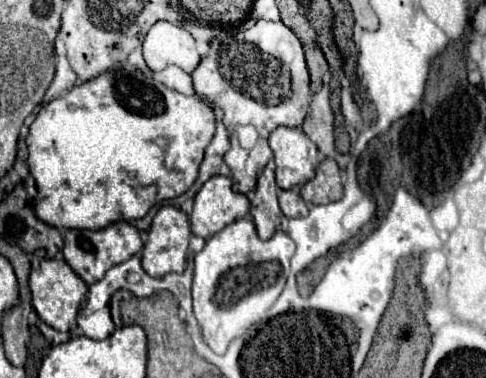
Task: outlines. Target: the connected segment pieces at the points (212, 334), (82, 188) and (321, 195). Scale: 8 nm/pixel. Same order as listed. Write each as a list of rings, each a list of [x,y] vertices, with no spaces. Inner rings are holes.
[[[238,219],[230,225],[226,225],[220,233],[206,239],[204,249],[200,253],[196,253],[196,257],[194,257],[192,303],[194,303],[194,315],[198,319],[198,325],[202,327],[204,341],[208,343],[208,347],[214,353],[224,355],[230,341],[242,337],[274,305],[274,301],[282,293],[286,277],[290,273],[290,257],[294,255],[294,249],[296,249],[294,241],[282,229],[278,229],[268,241],[262,241],[256,235],[254,223],[250,219]]]
[[[102,73],[96,79],[88,81],[86,85],[76,85],[66,95],[50,101],[48,105],[44,105],[40,109],[40,113],[36,115],[34,123],[30,125],[30,133],[26,137],[28,167],[30,167],[30,173],[36,179],[36,187],[38,187],[38,195],[34,199],[36,215],[38,215],[38,219],[42,219],[44,223],[48,223],[52,227],[66,227],[66,229],[102,229],[102,227],[106,227],[110,223],[116,223],[116,221],[136,221],[136,219],[142,219],[150,211],[152,205],[156,205],[156,203],[160,203],[164,199],[178,197],[178,195],[182,195],[184,191],[190,189],[190,185],[196,181],[198,165],[200,165],[200,161],[204,157],[204,149],[212,141],[214,129],[216,129],[214,111],[208,107],[208,103],[204,103],[198,97],[186,97],[186,95],[180,95],[176,91],[170,91],[164,85],[152,81],[150,77],[138,79],[138,77],[126,75],[126,73]],[[162,135],[170,139],[166,149],[162,149],[156,143],[156,139],[162,137]]]
[[[324,159],[316,169],[316,177],[300,187],[300,195],[304,201],[310,203],[338,201],[342,197],[342,179],[338,163],[334,159]]]

